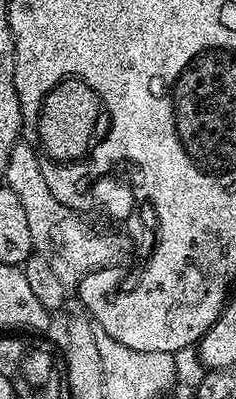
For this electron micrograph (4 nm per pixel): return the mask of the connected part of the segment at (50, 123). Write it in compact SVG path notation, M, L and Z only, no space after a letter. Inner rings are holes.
M70 77L58 83L46 96L38 116L37 139L51 161L75 163L87 152L98 118L102 116L101 100L87 83Z

